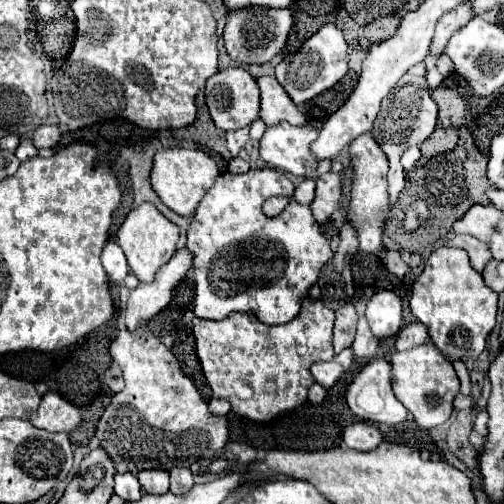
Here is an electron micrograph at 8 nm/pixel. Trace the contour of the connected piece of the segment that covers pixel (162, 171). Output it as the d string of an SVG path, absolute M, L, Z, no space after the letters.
M173 147L166 150L158 150L154 154L152 170L150 170L150 182L162 204L166 204L170 210L174 210L180 216L192 216L198 208L202 196L206 190L214 184L216 176L220 174L218 164L204 152L194 148Z

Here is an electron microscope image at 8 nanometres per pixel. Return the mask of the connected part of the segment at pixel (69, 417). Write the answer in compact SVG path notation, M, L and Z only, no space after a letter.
M46 392L38 410L30 416L30 422L48 432L72 432L80 426L80 410L64 400L58 392Z

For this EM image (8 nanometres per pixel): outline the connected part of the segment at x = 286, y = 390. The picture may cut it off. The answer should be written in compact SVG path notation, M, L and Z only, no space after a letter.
M306 298L302 302L302 312L298 314L298 318L294 318L286 326L266 326L258 322L254 316L240 312L230 314L226 320L198 320L194 324L196 352L202 362L204 376L212 386L214 398L228 400L232 412L236 412L238 416L256 422L270 422L306 402L306 392L314 384L310 366L318 360L334 358L332 326L334 326L334 312L328 310L320 300Z

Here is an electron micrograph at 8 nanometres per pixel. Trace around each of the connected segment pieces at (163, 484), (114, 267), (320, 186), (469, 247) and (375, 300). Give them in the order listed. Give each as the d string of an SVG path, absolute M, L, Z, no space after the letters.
M142 470L142 474L138 474L138 480L148 494L166 494L170 488L166 470Z
M110 240L102 250L102 266L104 266L110 282L116 282L116 284L122 284L122 280L128 274L126 256L124 256L122 248L114 240Z
M326 172L320 178L316 178L316 198L310 204L316 222L320 222L322 226L328 224L338 206L338 200L340 200L340 176Z
M448 234L448 246L456 246L456 248L464 248L470 256L470 264L476 272L482 272L484 266L492 260L492 254L488 250L488 246L484 242L480 242L474 236L468 234Z
M380 290L366 302L366 320L378 338L394 336L402 326L402 300L392 290Z

